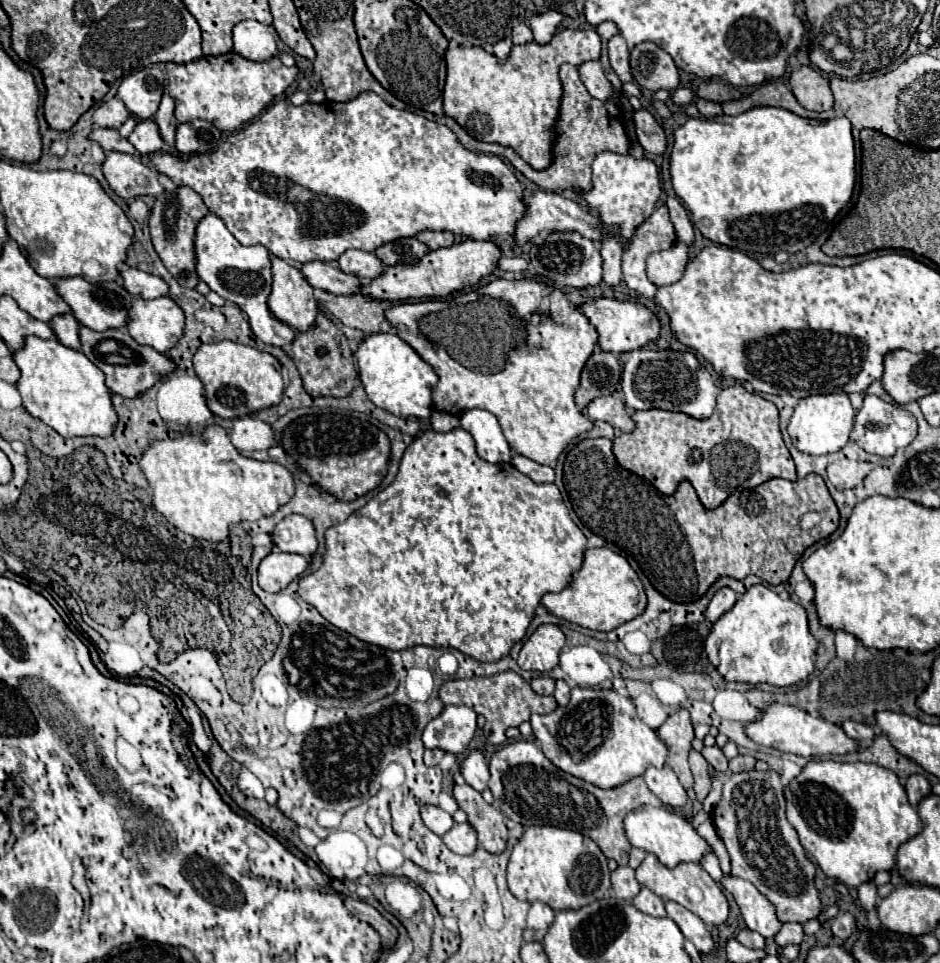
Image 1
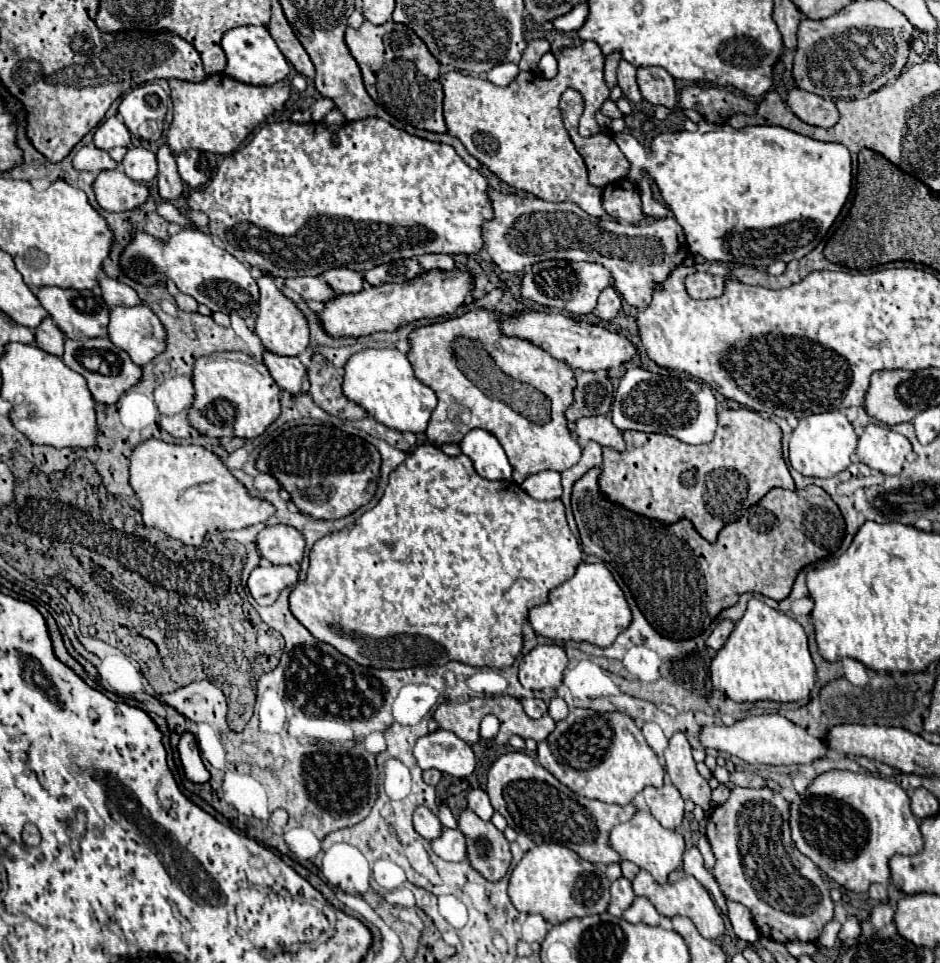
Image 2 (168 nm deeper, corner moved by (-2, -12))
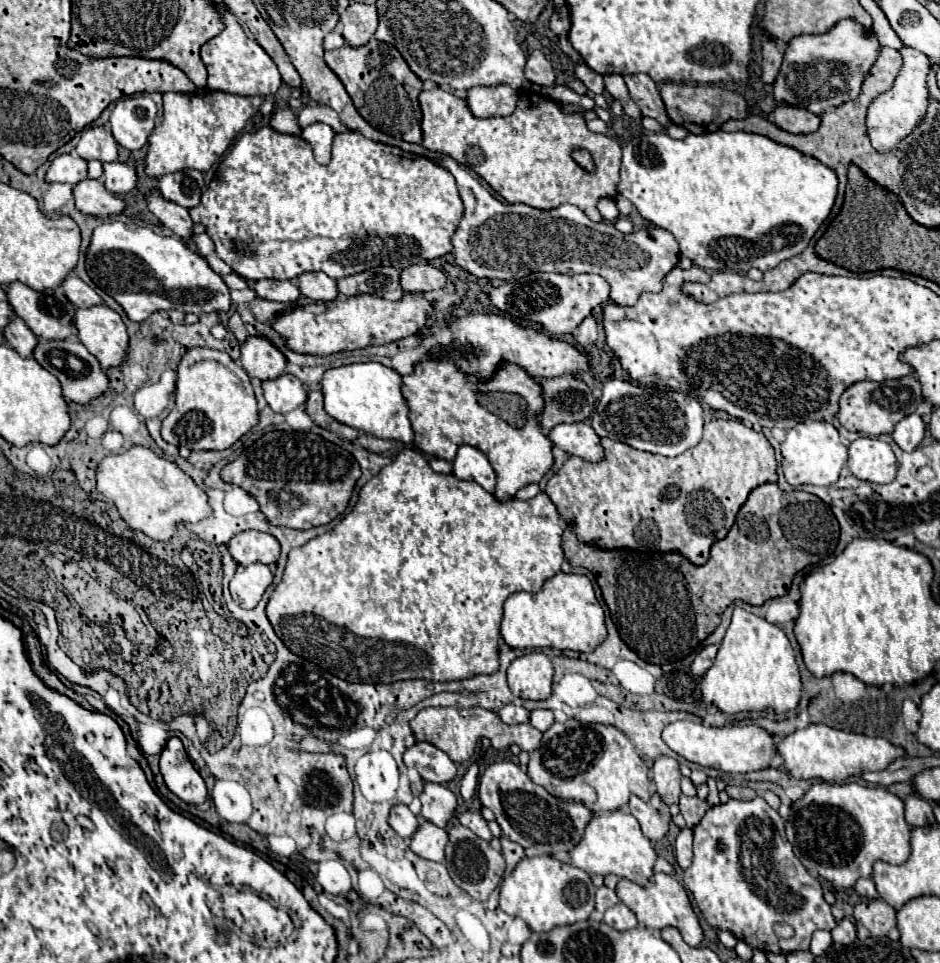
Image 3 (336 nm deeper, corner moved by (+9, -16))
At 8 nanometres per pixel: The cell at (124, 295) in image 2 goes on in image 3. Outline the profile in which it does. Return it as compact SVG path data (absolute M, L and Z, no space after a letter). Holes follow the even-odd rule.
M70 272L68 278L62 282L62 288L68 296L68 300L72 304L76 304L78 308L90 308L96 304L102 304L104 300L96 294L96 290L92 290L84 280L78 278L76 272Z

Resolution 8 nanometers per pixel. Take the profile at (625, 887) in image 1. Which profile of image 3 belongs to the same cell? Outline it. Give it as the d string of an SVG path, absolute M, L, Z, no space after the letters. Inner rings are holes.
M606 886L598 888L598 892L596 892L596 910L598 910L598 912L606 912L606 910L608 910L610 906L614 906L614 904L618 904L616 892L610 890L610 888L606 888Z

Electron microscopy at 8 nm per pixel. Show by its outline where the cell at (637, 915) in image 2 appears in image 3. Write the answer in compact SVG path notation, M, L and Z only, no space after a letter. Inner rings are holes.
M618 902L616 906L612 906L612 908L606 910L604 922L608 926L612 926L614 930L630 930L630 928L638 926L636 914L626 904L622 904L622 902Z

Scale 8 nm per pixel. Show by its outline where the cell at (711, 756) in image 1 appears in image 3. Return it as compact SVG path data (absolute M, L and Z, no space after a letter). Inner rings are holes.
M684 794L680 796L680 812L682 812L688 828L694 828L702 820L702 816L706 814L708 808L710 808L710 804L698 796L694 796L694 798L684 796Z

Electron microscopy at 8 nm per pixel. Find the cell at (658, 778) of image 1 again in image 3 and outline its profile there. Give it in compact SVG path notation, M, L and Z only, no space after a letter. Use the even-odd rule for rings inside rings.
M652 794L650 802L644 802L638 796L630 796L630 812L640 822L642 832L650 842L666 836L670 826L670 808L658 794Z

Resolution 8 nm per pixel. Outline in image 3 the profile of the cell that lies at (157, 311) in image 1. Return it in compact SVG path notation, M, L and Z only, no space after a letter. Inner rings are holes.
M100 304L76 312L80 342L100 360L104 368L120 366L128 356L130 334L118 312Z

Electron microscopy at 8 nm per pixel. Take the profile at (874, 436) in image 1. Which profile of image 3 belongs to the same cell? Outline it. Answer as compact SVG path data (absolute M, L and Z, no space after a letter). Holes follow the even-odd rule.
M862 436L848 446L850 472L874 484L888 484L896 476L896 456L888 442Z

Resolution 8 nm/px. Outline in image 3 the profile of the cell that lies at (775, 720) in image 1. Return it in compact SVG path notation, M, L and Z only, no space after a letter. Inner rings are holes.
M680 720L680 722L668 724L662 732L662 738L674 752L684 756L686 760L696 762L700 766L716 768L722 772L730 772L730 774L738 774L738 772L746 774L752 770L764 770L770 766L772 758L776 756L776 744L774 744L772 734L756 724L708 728L702 724L688 722L688 720Z

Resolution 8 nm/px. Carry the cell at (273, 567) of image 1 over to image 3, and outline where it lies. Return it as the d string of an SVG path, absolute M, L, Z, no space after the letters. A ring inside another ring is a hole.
M256 562L250 566L242 566L230 580L230 594L242 608L254 608L272 582L274 572L266 564Z

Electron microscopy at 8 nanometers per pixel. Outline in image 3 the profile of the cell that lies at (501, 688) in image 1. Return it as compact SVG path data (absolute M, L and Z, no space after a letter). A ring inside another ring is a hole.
M424 708L416 714L416 718L410 722L410 728L416 736L416 740L424 740L434 744L436 748L444 750L454 762L464 762L474 754L476 748L476 740L480 740L482 736L490 738L492 746L496 750L504 750L510 744L518 744L520 750L532 752L538 748L540 740L542 740L542 732L532 728L532 724L504 724L500 720L500 716L496 716L494 710L486 710L486 708Z

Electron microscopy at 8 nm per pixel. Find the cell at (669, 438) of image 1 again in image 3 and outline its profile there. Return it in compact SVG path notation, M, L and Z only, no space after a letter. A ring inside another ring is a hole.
M710 420L706 436L698 446L688 452L666 458L650 452L628 448L624 442L602 438L606 456L602 462L592 464L580 458L570 458L546 484L546 494L558 506L568 524L574 526L582 542L598 544L602 548L630 548L630 550L660 550L680 552L694 564L704 564L714 540L728 534L738 510L748 500L748 494L766 484L776 482L774 448L762 432L744 426L738 420Z

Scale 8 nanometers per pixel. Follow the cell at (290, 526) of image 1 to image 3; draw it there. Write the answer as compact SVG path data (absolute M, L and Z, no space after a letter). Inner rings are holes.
M258 530L236 534L230 540L228 548L230 548L232 558L244 566L254 564L254 562L274 566L276 560L280 558L280 542L272 534L258 532Z

